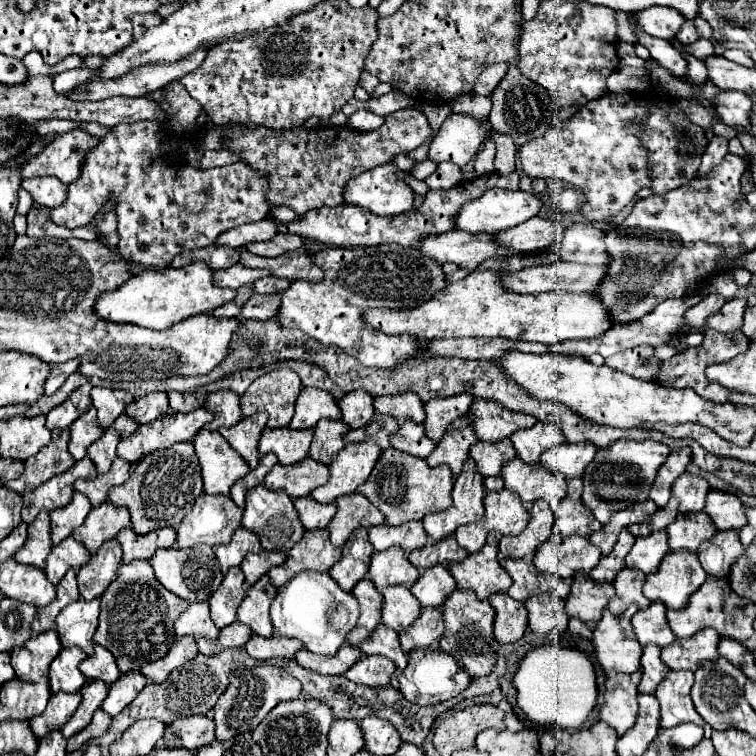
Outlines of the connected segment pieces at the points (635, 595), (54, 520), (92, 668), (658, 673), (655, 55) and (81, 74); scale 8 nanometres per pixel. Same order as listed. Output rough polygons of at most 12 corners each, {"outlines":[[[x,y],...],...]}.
{"outlines":[[[623,568],[613,586],[609,612],[623,612],[637,604],[649,606],[643,596],[645,574]],[[77,492],[53,510],[51,540],[59,544],[85,522],[89,500]],[[103,646],[85,658],[85,678],[111,686],[121,676],[113,654]],[[657,646],[641,656],[641,694],[653,694],[669,672]],[[631,26],[637,44],[673,76],[685,74],[687,62],[667,42],[649,38]],[[83,68],[53,76],[53,88],[59,94],[85,82],[91,72]]]}

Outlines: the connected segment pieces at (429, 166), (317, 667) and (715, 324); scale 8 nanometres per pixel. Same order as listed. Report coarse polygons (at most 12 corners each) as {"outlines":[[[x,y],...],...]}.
{"outlines":[[[415,162],[411,174],[425,180],[435,172],[435,162]],[[345,642],[335,656],[303,648],[295,660],[317,674],[345,674],[363,654]],[[731,298],[703,330],[735,332],[743,326],[745,300]]]}

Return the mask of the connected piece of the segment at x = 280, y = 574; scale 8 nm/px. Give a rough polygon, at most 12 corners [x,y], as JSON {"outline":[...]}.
{"outline":[[311,530],[271,568],[281,588],[301,570],[329,572],[341,550],[329,530]]}

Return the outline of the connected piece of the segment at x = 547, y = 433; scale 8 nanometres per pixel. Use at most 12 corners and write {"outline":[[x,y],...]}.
{"outline":[[537,422],[511,436],[517,456],[537,464],[541,454],[565,442],[559,426]]}

